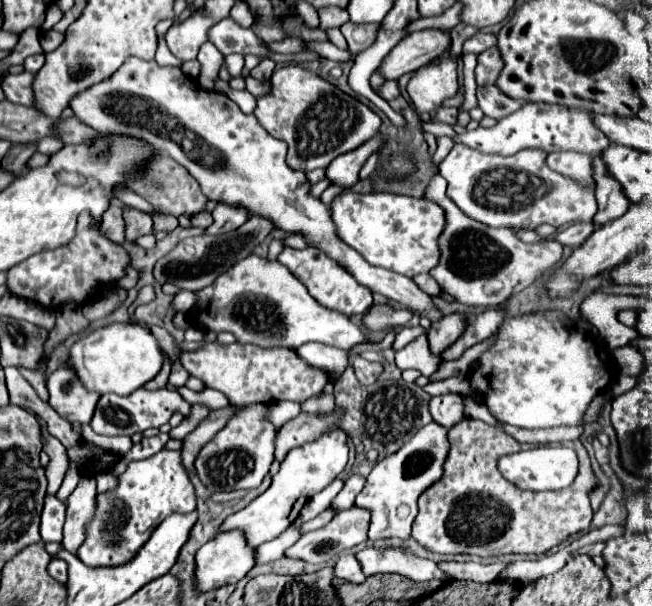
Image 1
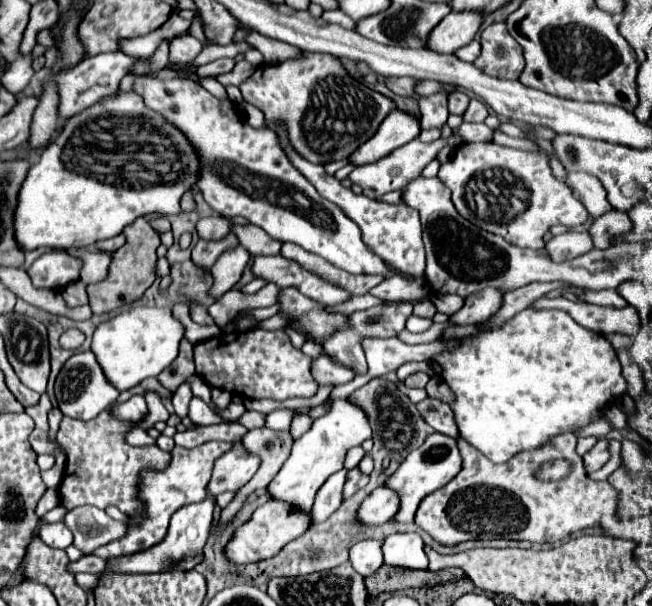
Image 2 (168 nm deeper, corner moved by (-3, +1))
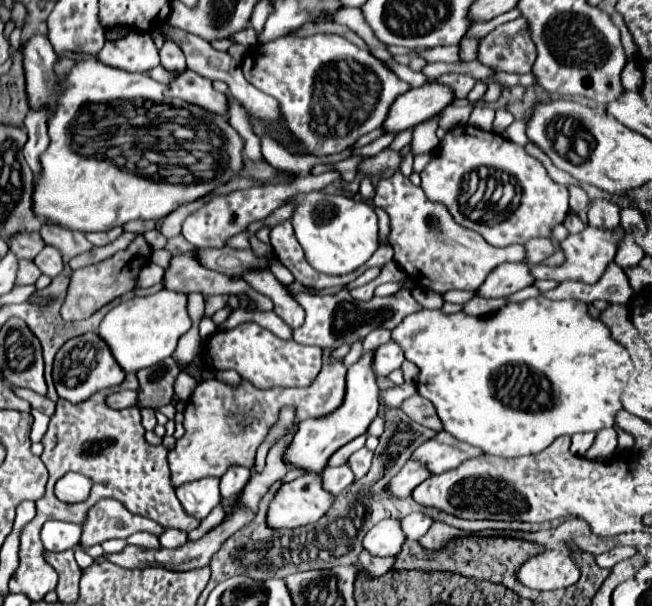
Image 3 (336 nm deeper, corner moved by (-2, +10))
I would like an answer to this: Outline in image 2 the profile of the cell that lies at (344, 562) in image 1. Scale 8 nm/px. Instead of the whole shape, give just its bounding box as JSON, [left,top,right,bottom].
[349,539,383,577]

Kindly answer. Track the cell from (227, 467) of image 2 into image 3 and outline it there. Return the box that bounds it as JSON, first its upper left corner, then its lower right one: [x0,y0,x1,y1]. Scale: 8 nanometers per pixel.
[220,466,250,498]

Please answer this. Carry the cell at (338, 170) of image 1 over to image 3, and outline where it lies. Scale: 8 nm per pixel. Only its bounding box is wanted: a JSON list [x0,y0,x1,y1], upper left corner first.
[382,82,452,134]

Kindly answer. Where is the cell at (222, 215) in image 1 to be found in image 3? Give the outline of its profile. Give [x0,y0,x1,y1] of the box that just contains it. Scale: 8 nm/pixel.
[164,248,274,310]

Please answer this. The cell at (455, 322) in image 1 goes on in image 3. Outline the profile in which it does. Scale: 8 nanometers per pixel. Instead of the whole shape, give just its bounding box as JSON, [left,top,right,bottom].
[476,264,534,298]

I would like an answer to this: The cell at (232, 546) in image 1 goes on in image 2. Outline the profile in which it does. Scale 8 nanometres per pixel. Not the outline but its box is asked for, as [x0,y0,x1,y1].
[225,499,311,563]

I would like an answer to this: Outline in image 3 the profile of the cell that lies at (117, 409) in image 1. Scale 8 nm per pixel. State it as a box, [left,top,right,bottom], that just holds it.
[108,390,138,408]

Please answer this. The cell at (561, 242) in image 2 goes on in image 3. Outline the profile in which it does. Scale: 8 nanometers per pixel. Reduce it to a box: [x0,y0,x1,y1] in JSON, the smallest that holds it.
[526,238,562,264]

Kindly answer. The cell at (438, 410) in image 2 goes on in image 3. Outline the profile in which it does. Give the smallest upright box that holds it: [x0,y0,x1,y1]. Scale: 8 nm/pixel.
[402,394,442,432]

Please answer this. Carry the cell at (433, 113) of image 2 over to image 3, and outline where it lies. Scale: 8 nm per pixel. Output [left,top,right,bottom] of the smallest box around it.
[412,112,440,154]

